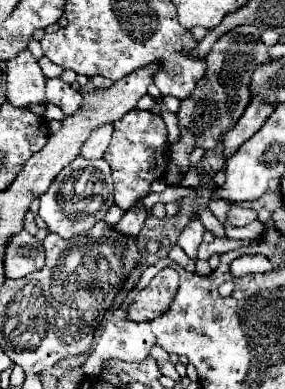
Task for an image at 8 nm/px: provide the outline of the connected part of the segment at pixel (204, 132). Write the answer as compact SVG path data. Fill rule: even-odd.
M242 25L226 35L222 35L212 51L206 55L206 75L202 81L196 83L194 91L182 101L180 111L176 113L180 119L180 139L178 143L170 145L170 159L178 165L182 171L182 177L188 173L188 155L192 153L194 147L202 149L212 149L216 147L222 137L232 129L232 125L242 117L246 105L250 103L250 79L252 73L258 65L266 63L268 57L268 47L260 41L260 29L252 25Z

